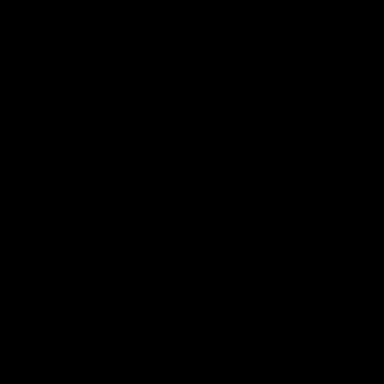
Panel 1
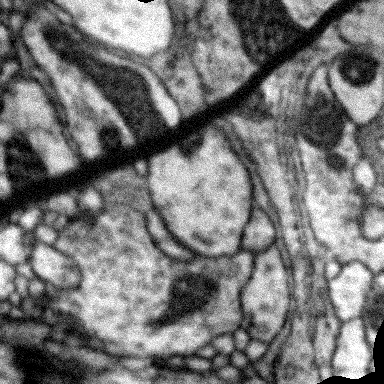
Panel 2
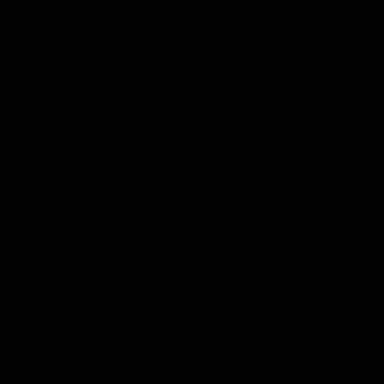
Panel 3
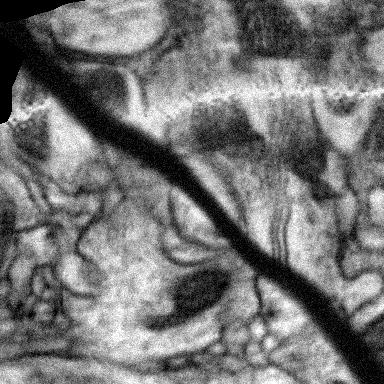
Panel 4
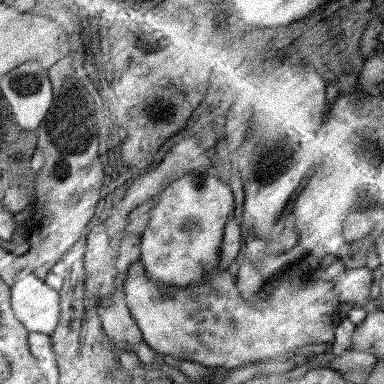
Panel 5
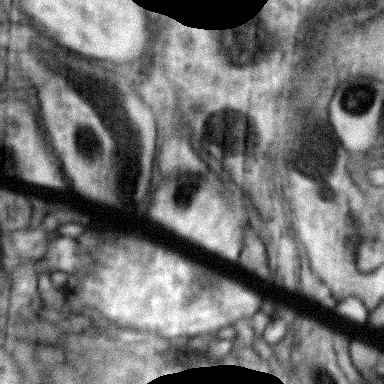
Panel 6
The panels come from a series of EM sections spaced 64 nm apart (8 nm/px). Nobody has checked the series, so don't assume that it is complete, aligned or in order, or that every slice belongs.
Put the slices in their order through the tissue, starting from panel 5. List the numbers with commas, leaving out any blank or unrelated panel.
5, 6, 2, 4

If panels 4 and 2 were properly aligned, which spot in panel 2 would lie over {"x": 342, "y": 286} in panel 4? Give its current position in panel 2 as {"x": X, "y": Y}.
{"x": 367, "y": 248}

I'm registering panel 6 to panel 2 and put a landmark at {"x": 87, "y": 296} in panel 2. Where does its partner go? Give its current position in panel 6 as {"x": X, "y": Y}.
{"x": 108, "y": 285}

